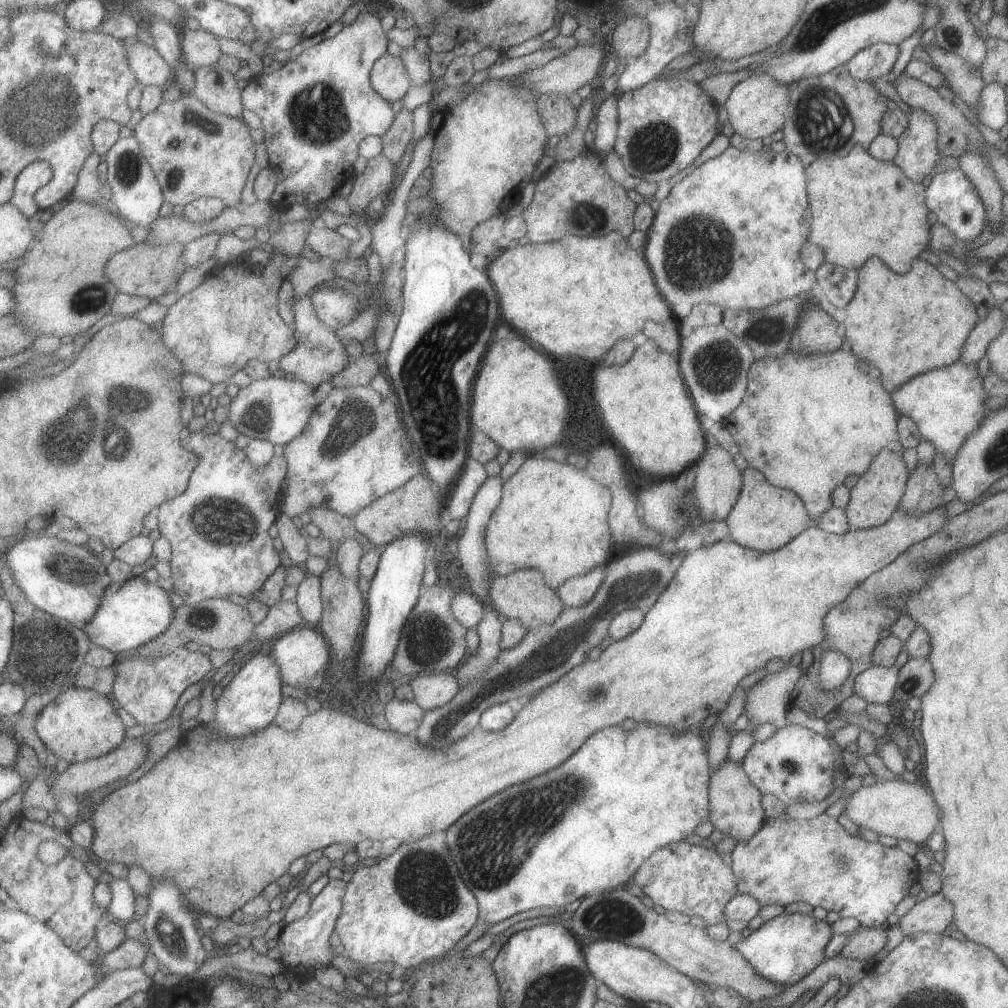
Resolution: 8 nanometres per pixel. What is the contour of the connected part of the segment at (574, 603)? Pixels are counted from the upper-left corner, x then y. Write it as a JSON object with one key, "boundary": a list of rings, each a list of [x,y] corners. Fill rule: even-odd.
{"boundary":[[[601,566],[582,576],[571,578],[559,588],[560,596],[568,607],[581,607],[591,602],[598,594],[606,578],[606,567]]]}

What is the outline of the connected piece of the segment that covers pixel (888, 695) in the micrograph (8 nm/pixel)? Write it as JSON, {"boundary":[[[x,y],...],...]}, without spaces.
{"boundary":[[[872,665],[855,678],[854,693],[868,703],[893,703],[899,670],[896,666]]]}

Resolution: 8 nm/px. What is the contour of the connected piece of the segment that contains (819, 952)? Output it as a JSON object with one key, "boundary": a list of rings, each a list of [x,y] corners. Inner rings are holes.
{"boundary":[[[782,913],[750,933],[736,945],[737,951],[752,965],[759,975],[773,983],[787,987],[800,982],[825,960],[825,948],[834,936],[826,919],[801,913]]]}

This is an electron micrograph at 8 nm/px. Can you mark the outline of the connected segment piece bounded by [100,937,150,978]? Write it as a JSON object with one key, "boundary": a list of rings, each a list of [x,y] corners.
{"boundary":[[[130,937],[120,948],[106,954],[102,962],[101,975],[120,969],[139,969],[144,966],[150,951],[138,939]]]}

